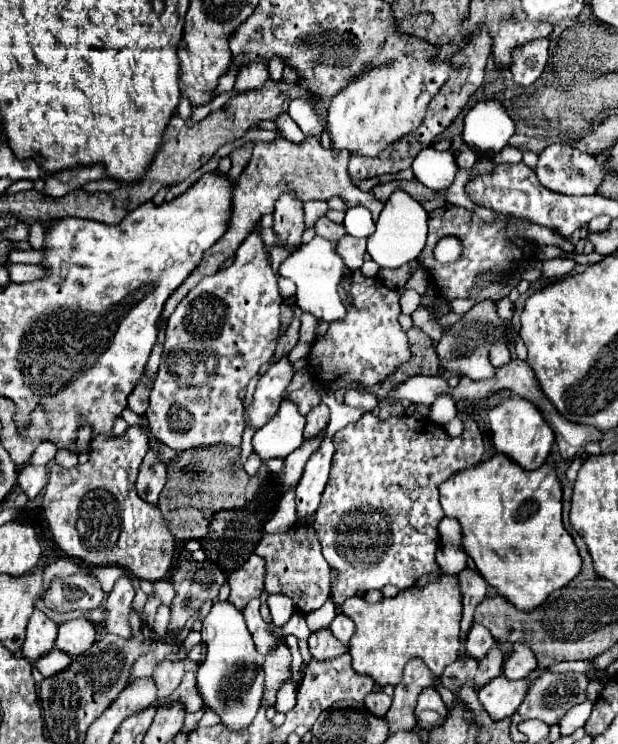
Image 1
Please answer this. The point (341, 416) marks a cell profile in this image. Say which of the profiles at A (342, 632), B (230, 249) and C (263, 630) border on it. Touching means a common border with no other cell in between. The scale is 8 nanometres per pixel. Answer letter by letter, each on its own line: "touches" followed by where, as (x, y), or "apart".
A: apart
B: apart
C: apart

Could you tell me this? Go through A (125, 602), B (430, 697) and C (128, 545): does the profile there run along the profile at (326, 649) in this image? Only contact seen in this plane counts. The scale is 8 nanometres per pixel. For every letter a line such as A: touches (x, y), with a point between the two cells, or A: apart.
A: apart
B: apart
C: apart

